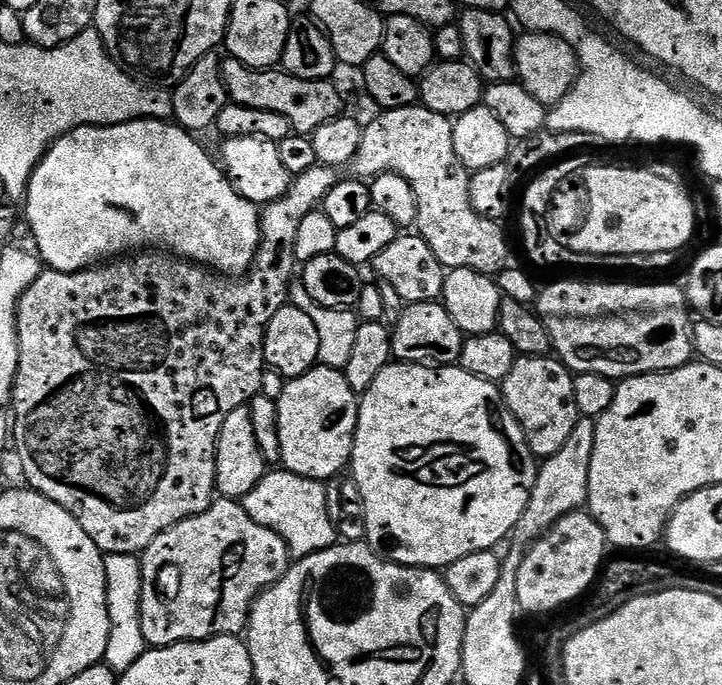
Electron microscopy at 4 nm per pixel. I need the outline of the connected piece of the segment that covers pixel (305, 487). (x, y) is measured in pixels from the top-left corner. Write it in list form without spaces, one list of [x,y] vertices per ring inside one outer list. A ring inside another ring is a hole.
[[[272,470],[244,496],[242,503],[246,514],[250,514],[258,526],[266,526],[284,539],[293,557],[309,556],[337,543],[336,531],[326,511],[326,487],[321,481],[287,470]]]

